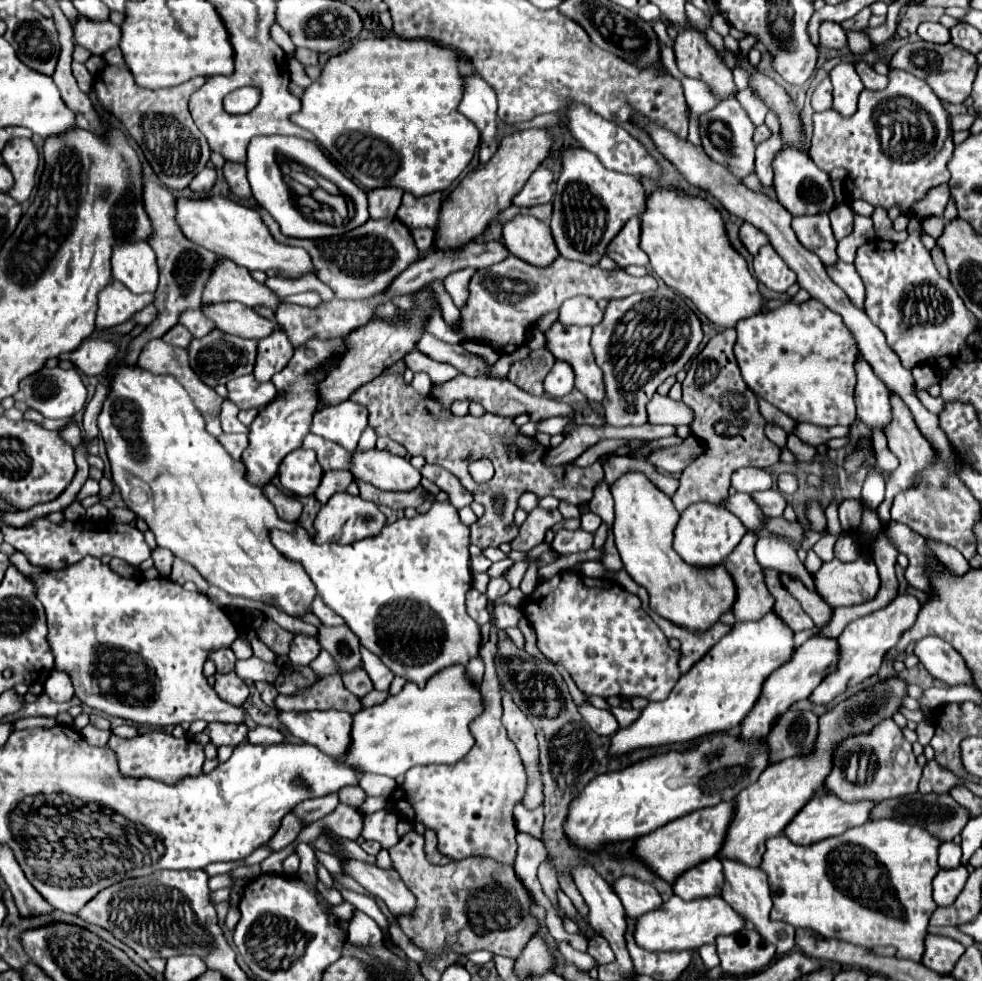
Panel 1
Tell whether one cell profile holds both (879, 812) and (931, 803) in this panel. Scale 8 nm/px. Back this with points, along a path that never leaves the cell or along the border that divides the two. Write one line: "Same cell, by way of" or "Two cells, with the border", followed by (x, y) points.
Same cell, by way of (905, 810)

